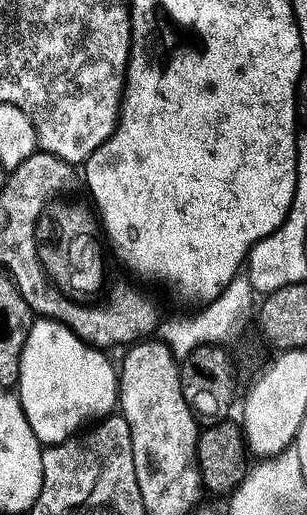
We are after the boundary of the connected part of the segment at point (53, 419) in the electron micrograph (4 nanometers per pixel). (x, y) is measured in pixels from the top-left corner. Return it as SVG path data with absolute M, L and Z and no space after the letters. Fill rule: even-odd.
M37 320L33 324L32 329L28 332L28 338L26 339L26 347L24 348L24 354L20 360L20 384L18 386L18 396L20 399L20 406L22 411L26 415L26 419L30 423L30 431L34 431L34 435L39 439L41 446L51 447L53 445L61 445L63 441L71 441L73 437L77 436L85 428L84 425L88 420L92 420L92 423L99 422L101 419L107 418L109 414L117 408L118 405L118 369L114 364L111 365L108 362L109 354L101 351L94 345L89 345L83 339L79 337L74 331L68 329L64 325L60 325L56 321L49 320Z

